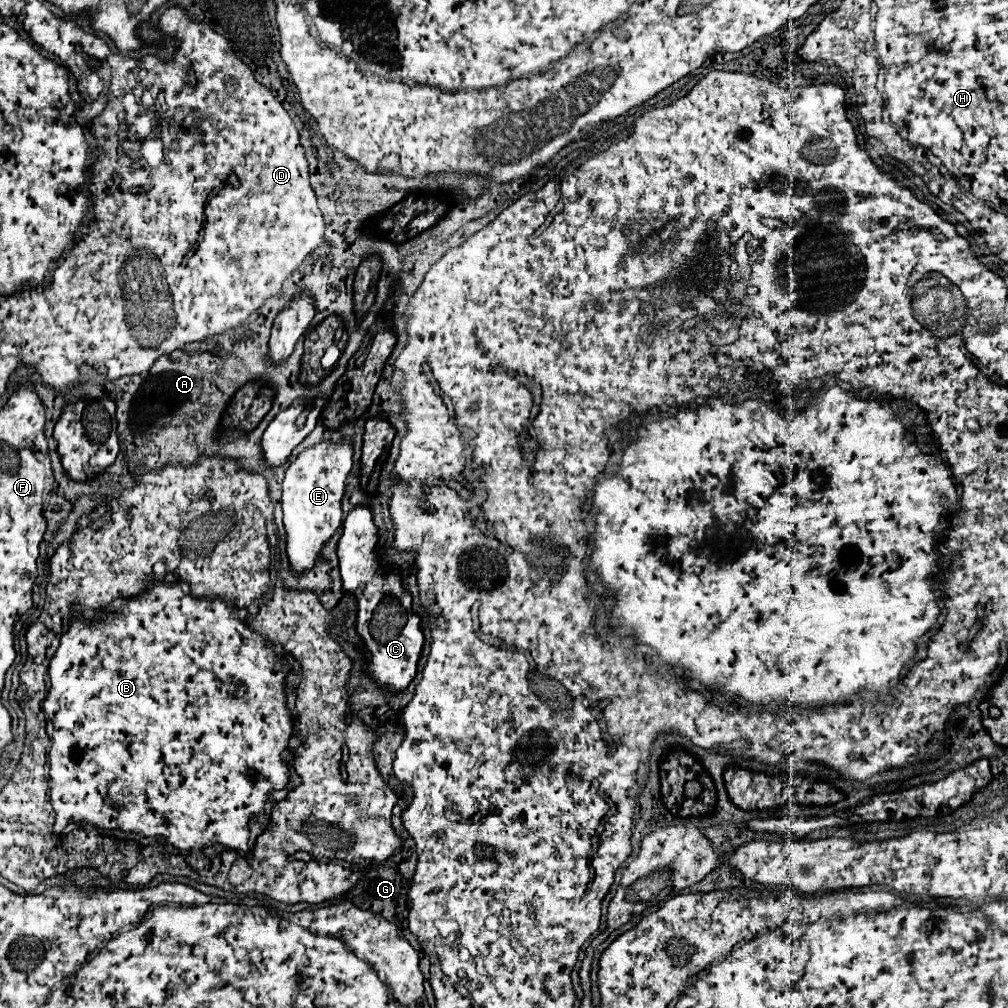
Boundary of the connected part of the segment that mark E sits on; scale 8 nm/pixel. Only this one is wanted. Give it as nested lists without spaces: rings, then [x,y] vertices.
[[[351,441],[319,443],[305,449],[289,467],[283,479],[283,523],[287,531],[287,557],[293,575],[309,573],[321,559],[321,549],[333,537],[343,521],[341,497],[345,491],[345,479],[351,471]]]

